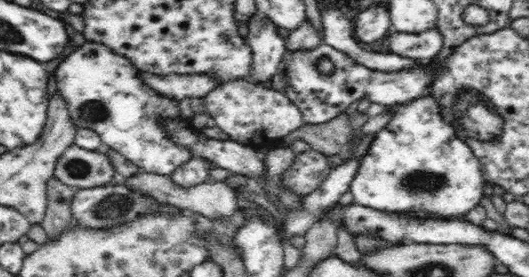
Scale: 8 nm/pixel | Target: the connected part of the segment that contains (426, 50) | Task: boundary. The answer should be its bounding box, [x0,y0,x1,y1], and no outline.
[389,27,443,65]

